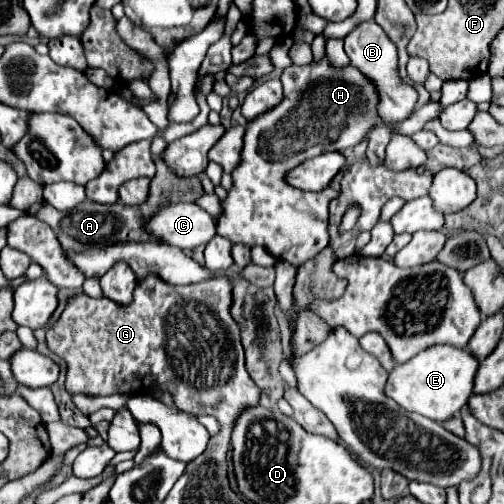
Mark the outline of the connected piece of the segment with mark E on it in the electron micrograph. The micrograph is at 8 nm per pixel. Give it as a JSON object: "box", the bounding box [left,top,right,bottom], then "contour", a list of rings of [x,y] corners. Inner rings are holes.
{"box":[386,346,478,422],"contour":[[[434,346],[426,348],[408,362],[396,366],[386,382],[386,396],[392,398],[406,412],[422,414],[434,422],[450,420],[470,398],[474,386],[474,374],[478,370],[478,360],[468,350],[454,346]]]}

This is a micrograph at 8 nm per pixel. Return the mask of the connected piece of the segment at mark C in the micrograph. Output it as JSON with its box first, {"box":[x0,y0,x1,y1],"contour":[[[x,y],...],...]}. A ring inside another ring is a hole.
{"box":[148,202,216,250],"contour":[[[180,202],[180,204],[168,204],[168,206],[162,206],[148,222],[148,228],[152,234],[160,236],[162,240],[166,240],[168,244],[172,246],[178,246],[182,250],[194,250],[198,248],[200,244],[208,244],[212,240],[212,236],[216,234],[216,222],[212,220],[212,216],[202,210],[198,204],[186,204],[186,202]]]}

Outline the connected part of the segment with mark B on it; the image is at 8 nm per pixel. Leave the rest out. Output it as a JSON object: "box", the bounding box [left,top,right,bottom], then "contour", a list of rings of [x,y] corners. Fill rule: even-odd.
{"box":[344,20,418,126],"contour":[[[368,20],[368,22],[360,22],[344,38],[344,50],[352,66],[358,68],[368,80],[374,82],[378,92],[378,116],[382,124],[390,126],[390,124],[404,122],[418,102],[418,92],[412,84],[406,84],[398,74],[398,52],[394,48],[394,42],[384,34],[384,30],[374,20]]]}

